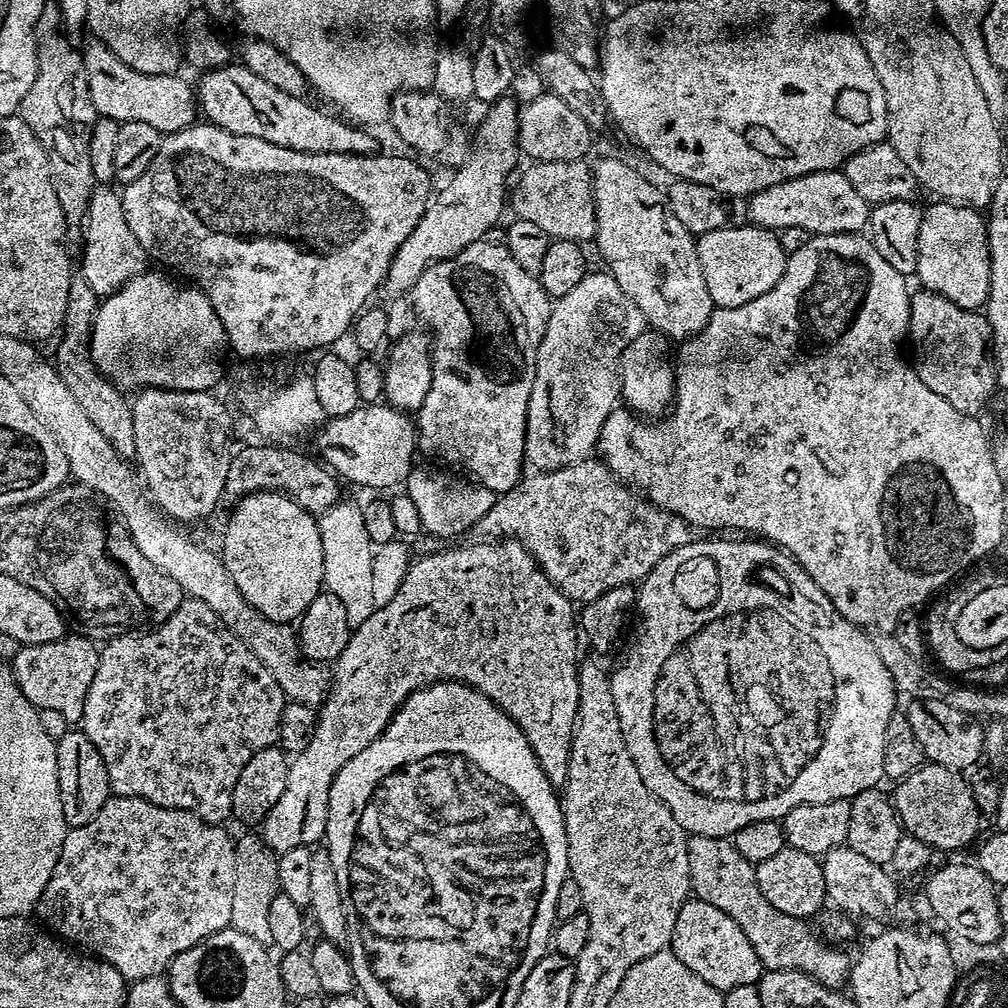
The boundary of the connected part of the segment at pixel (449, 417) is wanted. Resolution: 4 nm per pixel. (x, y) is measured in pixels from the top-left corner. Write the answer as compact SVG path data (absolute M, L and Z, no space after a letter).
M490 239L475 240L455 256L429 264L410 289L417 318L432 323L432 381L426 402L415 413L414 423L421 453L437 456L445 460L440 461L445 465L461 464L465 473L472 472L468 474L475 483L503 494L522 479L520 471L526 468L526 422L536 351L542 334L546 334L554 300L533 273L514 262L514 254L510 254L503 239Z

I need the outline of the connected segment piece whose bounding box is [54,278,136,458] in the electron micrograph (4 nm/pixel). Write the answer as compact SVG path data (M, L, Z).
M83 278L73 279L66 302L62 331L55 341L57 344L54 363L62 382L66 382L66 386L70 386L70 394L74 394L74 398L78 398L78 403L82 405L82 410L86 410L86 414L90 414L90 422L94 422L94 426L98 426L98 430L102 430L102 434L106 434L110 446L114 446L117 454L125 458L132 458L135 457L136 452L134 418L129 397L123 396L125 393L96 367L96 362L92 358L90 337L92 335L92 319L96 317L97 307L96 292L90 290L90 286Z

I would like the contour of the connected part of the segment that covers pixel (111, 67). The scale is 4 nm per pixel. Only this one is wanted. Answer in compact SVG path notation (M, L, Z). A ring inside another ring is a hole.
M105 44L83 45L86 82L90 86L92 105L100 116L126 122L147 122L162 134L181 132L198 120L198 96L180 74L142 74L122 62Z

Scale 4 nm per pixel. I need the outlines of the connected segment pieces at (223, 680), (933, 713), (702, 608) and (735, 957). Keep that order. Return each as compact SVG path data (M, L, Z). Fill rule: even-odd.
M185 598L178 610L170 614L170 618L166 618L151 630L144 630L139 634L113 636L105 644L108 645L99 649L100 657L94 670L94 682L90 682L90 690L84 699L82 731L86 738L90 738L90 742L94 742L94 750L102 754L109 789L118 796L133 796L146 802L154 802L163 808L193 812L197 818L205 820L208 824L223 825L224 819L232 816L234 786L238 782L238 774L242 774L242 766L246 766L246 762L250 762L250 758L254 758L258 750L273 747L278 741L278 726L286 697L274 674L270 674L270 670L266 670L266 666L262 666L262 662L254 658L252 651L220 621L218 614L214 614L214 610L206 606L206 602L191 598Z
M912 700L909 705L906 715L914 729L914 736L918 738L920 749L924 752L925 761L957 770L971 769L981 763L980 755L983 757L986 752L986 728L975 715L954 706L946 706L946 702L937 700Z
M760 538L736 539L740 540L693 539L691 544L675 548L670 554L663 556L658 562L658 566L654 566L654 570L650 570L650 574L639 581L634 608L635 611L640 611L640 625L637 626L636 637L633 638L632 645L628 648L628 657L617 666L616 673L613 671L610 676L612 693L614 694L614 706L618 706L618 722L622 722L622 738L626 738L626 750L630 750L630 758L634 758L634 766L638 766L638 774L642 778L642 782L646 782L646 786L650 791L672 811L678 826L682 826L685 832L693 836L723 836L728 838L731 837L733 832L737 832L739 828L746 826L750 822L780 820L787 812L794 810L794 806L802 806L810 802L851 800L862 790L877 787L885 779L884 747L886 746L886 726L890 726L890 718L898 710L898 704L896 704L896 696L898 697L897 686L890 678L890 670L886 670L886 666L882 666L882 658L878 658L878 650L874 650L873 637L865 629L856 624L851 624L846 618L842 618L842 614L838 614L838 610L834 610L830 598L826 598L826 594L822 594L822 590L818 590L818 586L810 578L807 570L793 556L789 556L784 549L778 548L775 544L765 542ZM762 567L774 567L788 578L789 589L794 593L794 596L796 592L797 598L800 599L800 608L791 608L787 604L789 602L787 599L777 596L771 589L764 587L754 579L754 573Z
M689 898L678 910L678 922L674 922L674 934L670 951L676 955L682 966L690 966L702 982L714 986L721 994L734 986L756 984L762 975L762 965L754 946L746 939L746 934L728 915L722 914L710 902Z

